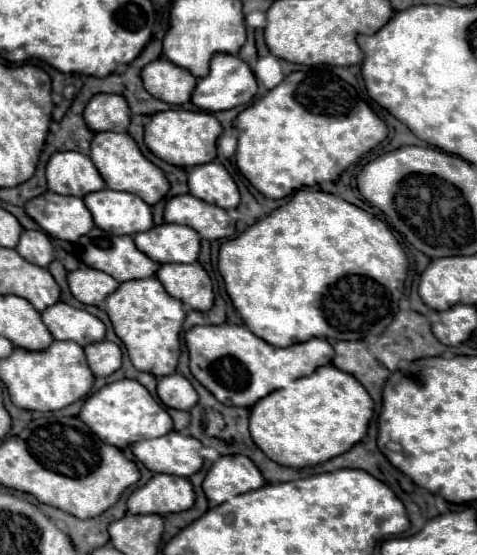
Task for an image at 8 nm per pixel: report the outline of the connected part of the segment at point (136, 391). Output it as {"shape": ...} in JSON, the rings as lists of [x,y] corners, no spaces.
{"shape":[[[118,380],[118,382],[106,384],[98,392],[90,394],[86,398],[78,418],[84,424],[88,424],[102,442],[112,444],[116,448],[126,448],[134,442],[146,440],[146,438],[164,436],[164,434],[172,432],[172,428],[174,428],[170,414],[136,380]]]}

